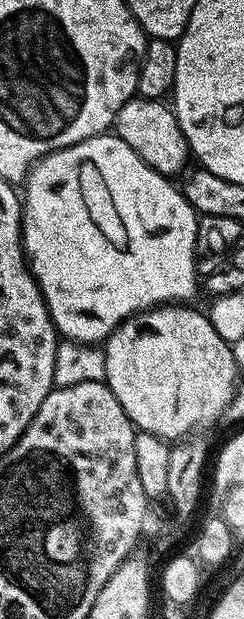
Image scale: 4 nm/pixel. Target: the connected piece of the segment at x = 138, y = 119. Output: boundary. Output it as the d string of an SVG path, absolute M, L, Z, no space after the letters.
M134 96L120 107L114 120L115 134L127 142L132 149L157 173L173 178L180 175L190 157L189 145L172 107L161 100Z

